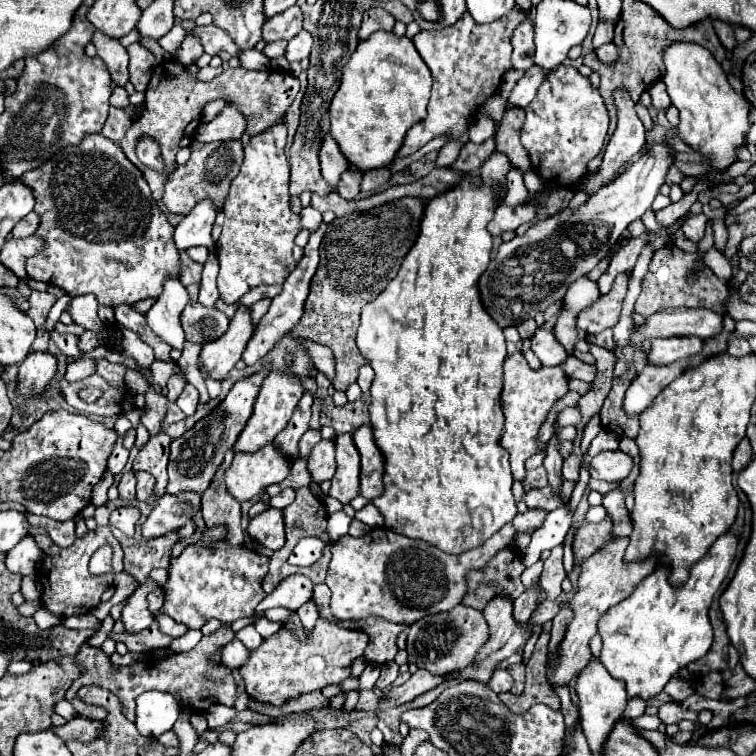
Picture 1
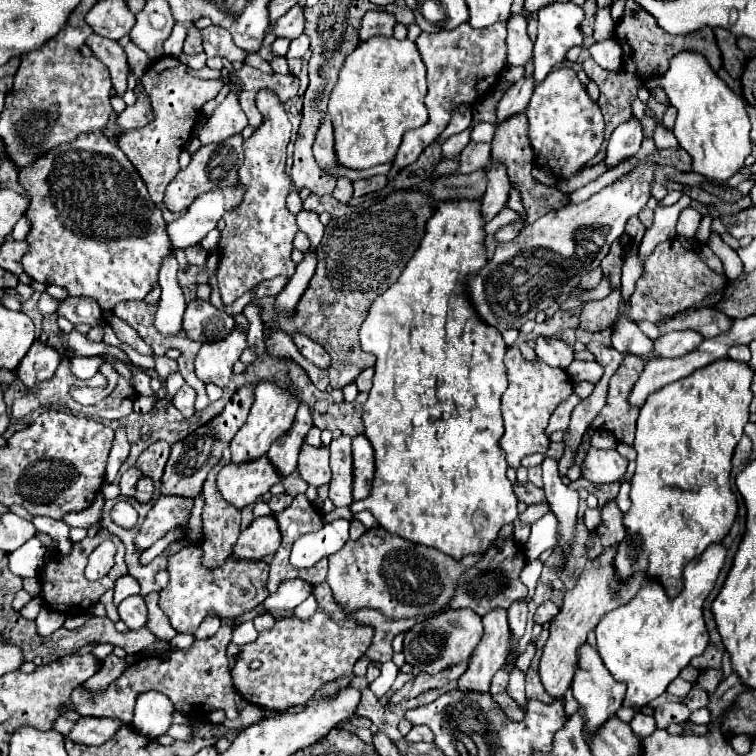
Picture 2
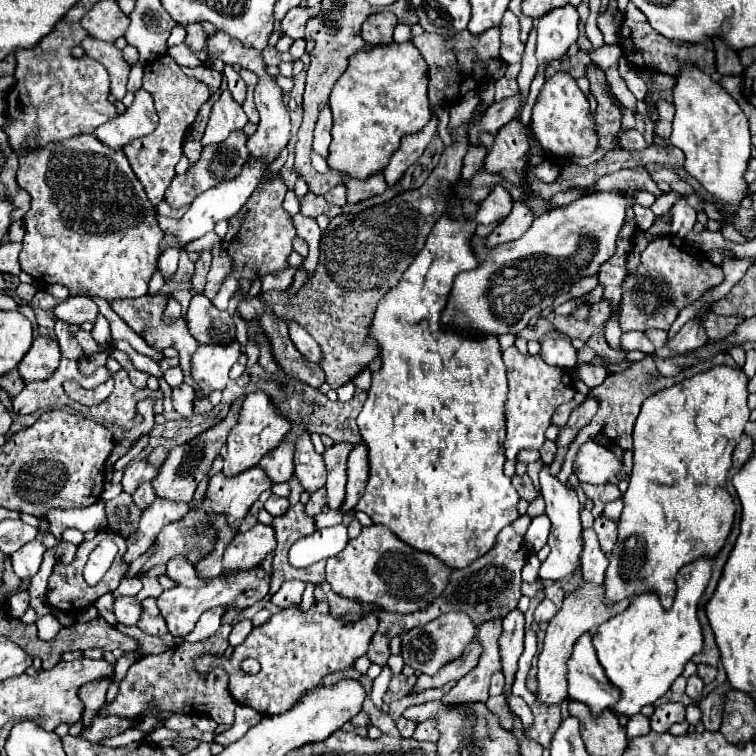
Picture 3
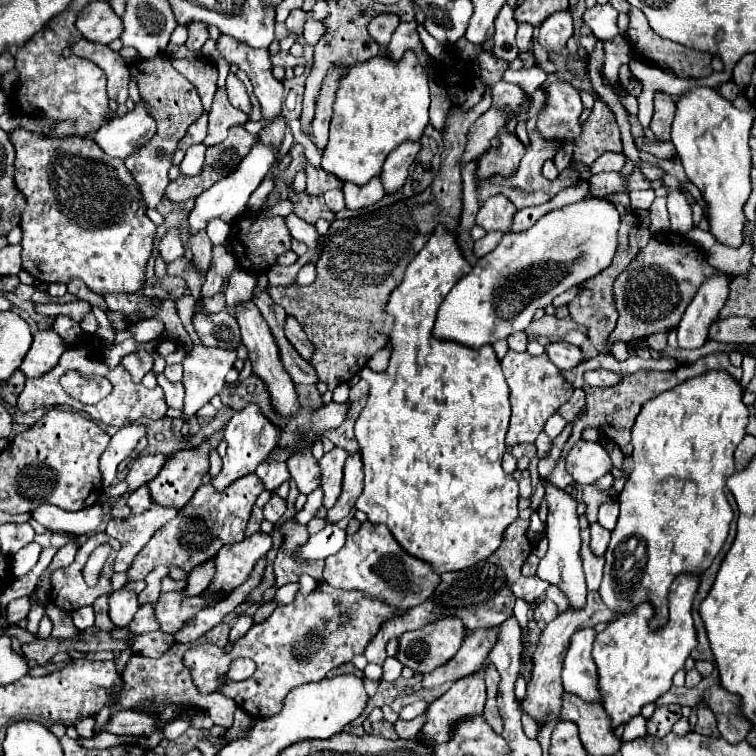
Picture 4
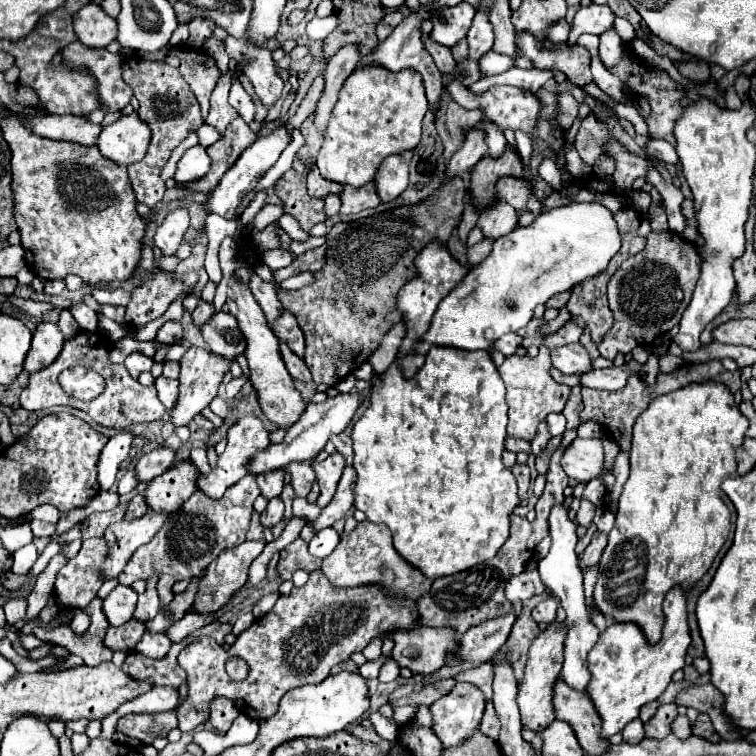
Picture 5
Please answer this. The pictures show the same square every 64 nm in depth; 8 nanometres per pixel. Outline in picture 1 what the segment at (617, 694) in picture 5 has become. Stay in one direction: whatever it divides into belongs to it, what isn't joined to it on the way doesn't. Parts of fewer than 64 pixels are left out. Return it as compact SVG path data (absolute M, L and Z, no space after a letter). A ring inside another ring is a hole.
M736 532L722 534L722 538L718 538L710 548L710 554L706 554L702 562L694 564L688 582L678 588L668 582L672 574L670 566L656 566L656 570L636 586L634 594L614 606L610 614L602 616L600 636L604 644L600 662L614 678L626 682L630 698L642 696L646 700L660 694L666 682L680 668L702 658L710 650L714 632L708 610L730 572L738 542L740 536Z

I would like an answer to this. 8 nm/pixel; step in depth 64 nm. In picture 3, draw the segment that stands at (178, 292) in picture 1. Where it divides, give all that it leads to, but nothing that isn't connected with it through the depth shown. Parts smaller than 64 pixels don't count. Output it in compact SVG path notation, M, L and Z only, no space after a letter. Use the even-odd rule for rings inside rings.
M168 248L168 250L164 250L164 252L160 254L158 270L160 270L160 274L162 274L164 282L172 280L174 272L178 270L178 254L180 254L180 250L178 250L178 248ZM168 294L166 296L166 308L164 308L162 320L164 320L164 324L172 324L178 318L182 318L182 306L180 306L180 302L172 294Z

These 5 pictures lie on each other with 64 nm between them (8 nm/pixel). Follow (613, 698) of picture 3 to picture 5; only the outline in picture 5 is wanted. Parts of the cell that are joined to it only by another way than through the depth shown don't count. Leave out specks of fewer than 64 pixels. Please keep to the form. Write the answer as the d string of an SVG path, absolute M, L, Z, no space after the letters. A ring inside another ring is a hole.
M564 502L556 504L550 512L550 538L552 538L552 546L550 552L538 562L538 574L542 578L542 582L546 584L546 588L550 592L554 592L560 600L562 600L562 608L566 610L566 624L568 624L568 636L566 636L566 648L564 648L564 668L562 668L562 680L586 694L586 686L590 682L590 670L588 670L588 652L592 650L592 646L598 640L598 628L588 620L588 610L586 610L586 602L584 602L584 582L582 582L582 568L578 562L578 554L576 554L576 544L578 544L578 534L576 534L576 522L570 520L568 516L570 506L566 506Z

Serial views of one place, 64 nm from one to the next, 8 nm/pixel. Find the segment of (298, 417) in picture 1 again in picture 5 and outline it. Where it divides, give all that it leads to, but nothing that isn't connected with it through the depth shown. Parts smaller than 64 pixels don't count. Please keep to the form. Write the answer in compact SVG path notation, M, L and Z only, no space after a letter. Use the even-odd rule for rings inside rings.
M270 470L270 472L262 472L256 476L256 482L268 500L274 496L280 496L284 488L284 474L286 474L284 470Z

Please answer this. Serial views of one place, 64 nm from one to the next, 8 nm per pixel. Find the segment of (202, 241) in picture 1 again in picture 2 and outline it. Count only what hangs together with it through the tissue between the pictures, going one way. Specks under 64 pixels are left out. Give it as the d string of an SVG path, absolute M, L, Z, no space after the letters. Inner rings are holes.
M232 186L226 190L206 192L202 198L195 200L190 208L174 222L168 222L168 234L174 248L188 248L188 242L200 242L226 210L232 210L242 200L242 188Z

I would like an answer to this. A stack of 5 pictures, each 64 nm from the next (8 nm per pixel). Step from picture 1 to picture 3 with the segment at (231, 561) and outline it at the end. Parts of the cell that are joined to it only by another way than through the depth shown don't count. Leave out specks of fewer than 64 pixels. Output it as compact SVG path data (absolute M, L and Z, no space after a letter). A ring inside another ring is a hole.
M176 556L168 564L166 576L176 582L176 588L164 590L158 596L158 608L160 614L166 618L168 630L172 636L186 636L194 630L198 618L210 610L210 608L224 608L224 610L244 610L252 604L258 604L268 596L268 584L270 576L262 566L250 568L250 570L234 570L230 574L220 574L216 578L202 578L196 572L196 566L188 562L186 556Z

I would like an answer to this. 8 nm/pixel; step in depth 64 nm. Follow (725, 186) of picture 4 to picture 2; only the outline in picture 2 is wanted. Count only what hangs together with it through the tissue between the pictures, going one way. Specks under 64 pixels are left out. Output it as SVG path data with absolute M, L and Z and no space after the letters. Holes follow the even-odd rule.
M684 50L670 58L670 68L662 77L650 77L645 86L652 90L662 87L666 90L670 104L678 110L674 136L680 146L692 156L694 172L706 176L714 184L724 184L750 154L750 120L746 102L710 68L708 60L698 52Z

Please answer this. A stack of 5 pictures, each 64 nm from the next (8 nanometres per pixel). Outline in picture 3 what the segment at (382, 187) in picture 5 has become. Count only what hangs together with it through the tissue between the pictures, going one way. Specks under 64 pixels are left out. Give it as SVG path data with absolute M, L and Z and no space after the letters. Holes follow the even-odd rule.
M432 116L432 120L420 132L404 136L400 148L394 152L394 156L390 158L390 164L382 172L386 182L396 184L404 176L406 168L418 160L418 156L424 152L424 148L436 134L438 134L438 116Z

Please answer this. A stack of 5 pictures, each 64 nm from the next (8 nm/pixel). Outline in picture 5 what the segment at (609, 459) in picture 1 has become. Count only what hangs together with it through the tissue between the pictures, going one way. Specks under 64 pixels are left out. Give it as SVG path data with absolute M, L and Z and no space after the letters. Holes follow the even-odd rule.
M576 438L562 456L562 468L580 484L588 484L592 478L604 474L604 452L600 440Z

